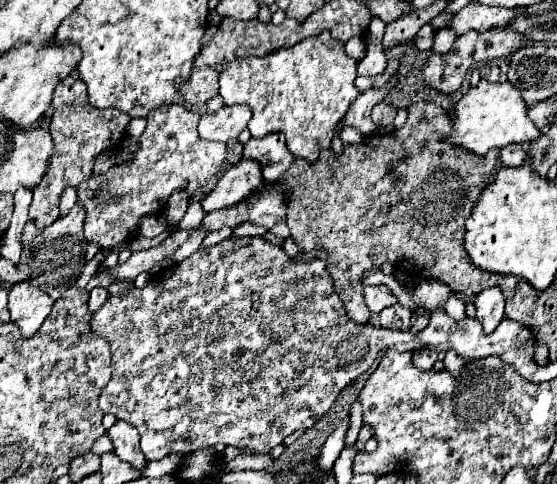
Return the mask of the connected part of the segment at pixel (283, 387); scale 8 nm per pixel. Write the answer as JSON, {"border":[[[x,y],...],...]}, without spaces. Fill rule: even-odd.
{"border":[[[229,237],[223,239],[217,245],[211,247],[201,247],[199,251],[195,251],[191,257],[187,257],[185,261],[163,269],[161,273],[155,273],[145,287],[141,289],[133,289],[129,291],[125,297],[109,297],[103,307],[93,313],[91,319],[91,327],[97,335],[105,337],[111,343],[111,355],[113,355],[113,377],[107,383],[107,387],[103,389],[101,397],[99,397],[99,409],[103,413],[113,413],[117,419],[123,419],[127,423],[131,423],[133,427],[137,427],[139,435],[141,435],[141,451],[147,457],[147,461],[155,461],[155,459],[163,459],[169,453],[193,453],[195,449],[201,449],[203,445],[215,445],[215,443],[223,443],[223,445],[233,445],[233,447],[245,447],[253,453],[269,453],[273,447],[281,445],[283,439],[287,435],[291,435],[293,431],[305,431],[309,427],[313,427],[333,405],[333,401],[337,399],[337,395],[351,383],[355,381],[359,375],[363,375],[365,371],[369,371],[369,367],[373,367],[375,359],[383,357],[387,349],[395,349],[395,351],[417,351],[421,347],[425,349],[435,349],[435,351],[457,351],[463,359],[477,359],[477,357],[487,357],[487,355],[497,355],[501,357],[505,363],[511,363],[527,381],[531,381],[531,373],[539,369],[539,365],[535,363],[533,355],[535,355],[535,335],[531,333],[531,329],[527,329],[527,325],[513,321],[513,319],[503,319],[499,323],[499,327],[491,333],[485,335],[483,327],[479,325],[479,321],[475,317],[465,317],[461,321],[453,321],[445,309],[435,309],[431,313],[431,321],[427,325],[425,331],[421,331],[419,335],[413,333],[401,333],[401,331],[393,331],[393,329],[383,329],[383,327],[375,327],[375,325],[355,325],[355,321],[351,321],[347,317],[347,311],[343,309],[343,301],[341,297],[335,293],[333,289],[333,281],[331,275],[327,273],[327,263],[311,257],[305,261],[297,261],[293,257],[289,257],[279,245],[269,243],[263,237]]]}

